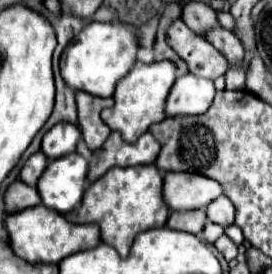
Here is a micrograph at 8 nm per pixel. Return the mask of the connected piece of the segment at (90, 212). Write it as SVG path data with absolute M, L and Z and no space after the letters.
M155 164L111 168L103 178L93 182L77 210L67 214L73 224L95 222L101 228L101 240L113 246L119 256L127 258L135 236L147 228L161 228L169 218L169 206L163 200L163 172Z

